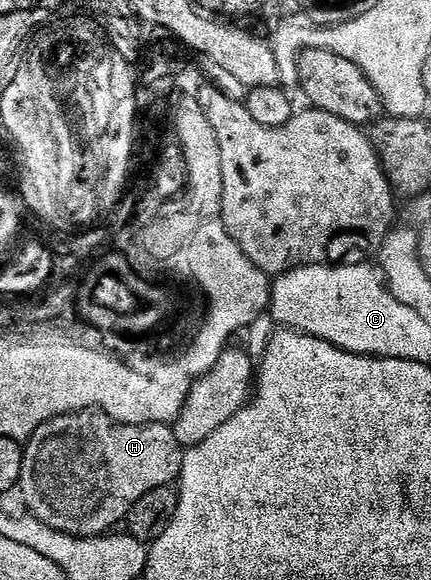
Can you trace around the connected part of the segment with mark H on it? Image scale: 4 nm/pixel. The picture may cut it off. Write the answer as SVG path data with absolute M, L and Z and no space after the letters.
M87 409L84 411L73 411L67 415L56 417L52 421L42 423L40 429L36 429L36 433L25 440L23 453L23 475L20 486L20 494L22 499L27 503L29 514L42 520L46 525L52 526L56 530L63 531L64 534L72 534L79 536L103 536L113 532L114 527L125 520L126 515L132 509L132 505L136 505L136 501L140 501L140 497L144 497L144 493L152 493L152 489L157 487L169 487L182 474L182 457L184 448L176 441L176 433L173 426L164 423L152 424L122 424L113 421L107 422L107 427L102 427L104 415L101 410Z

